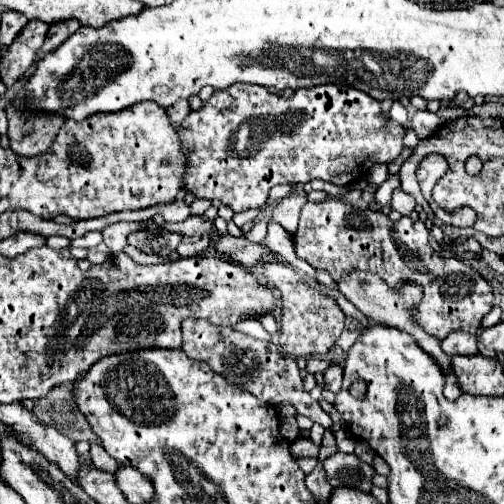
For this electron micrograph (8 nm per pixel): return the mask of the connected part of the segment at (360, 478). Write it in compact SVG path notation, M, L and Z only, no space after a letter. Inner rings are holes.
M336 452L330 458L326 458L324 470L332 488L348 486L348 488L358 488L362 492L370 492L374 486L372 478L376 470L370 464L362 462L356 454Z

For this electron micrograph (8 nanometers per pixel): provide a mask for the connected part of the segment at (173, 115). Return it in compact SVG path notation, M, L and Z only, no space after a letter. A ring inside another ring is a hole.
M182 100L182 102L176 102L172 108L168 108L166 112L168 112L172 124L178 126L178 122L182 122L192 110L190 110L190 102L188 102L188 100Z

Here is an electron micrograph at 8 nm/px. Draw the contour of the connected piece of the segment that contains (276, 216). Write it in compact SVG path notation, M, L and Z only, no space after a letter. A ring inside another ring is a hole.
M292 192L286 198L282 198L274 210L272 210L272 222L278 222L280 226L284 226L290 234L294 234L294 230L298 228L298 218L300 218L300 210L306 204L306 192Z

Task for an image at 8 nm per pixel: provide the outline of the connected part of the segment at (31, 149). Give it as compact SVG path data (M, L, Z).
M12 106L6 108L6 112L10 148L14 150L14 154L26 158L38 156L48 150L64 124L64 120L56 114L34 114L22 120L18 110L14 110Z

